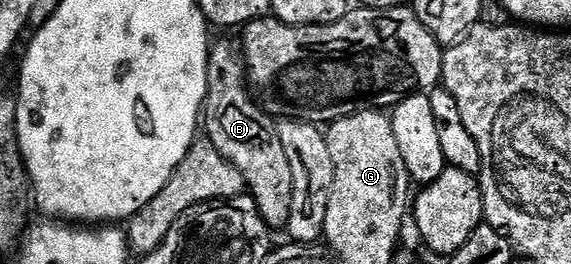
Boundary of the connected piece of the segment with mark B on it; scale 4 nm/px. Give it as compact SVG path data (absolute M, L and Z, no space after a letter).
M219 39L207 49L207 97L203 100L201 123L205 128L206 138L221 153L221 157L235 166L241 173L246 190L251 200L257 205L259 216L268 228L286 228L289 221L289 209L293 205L293 172L289 170L289 161L285 157L285 148L281 146L281 137L275 132L276 120L268 115L255 102L247 82L247 64L243 62L243 49L238 42L231 39Z

